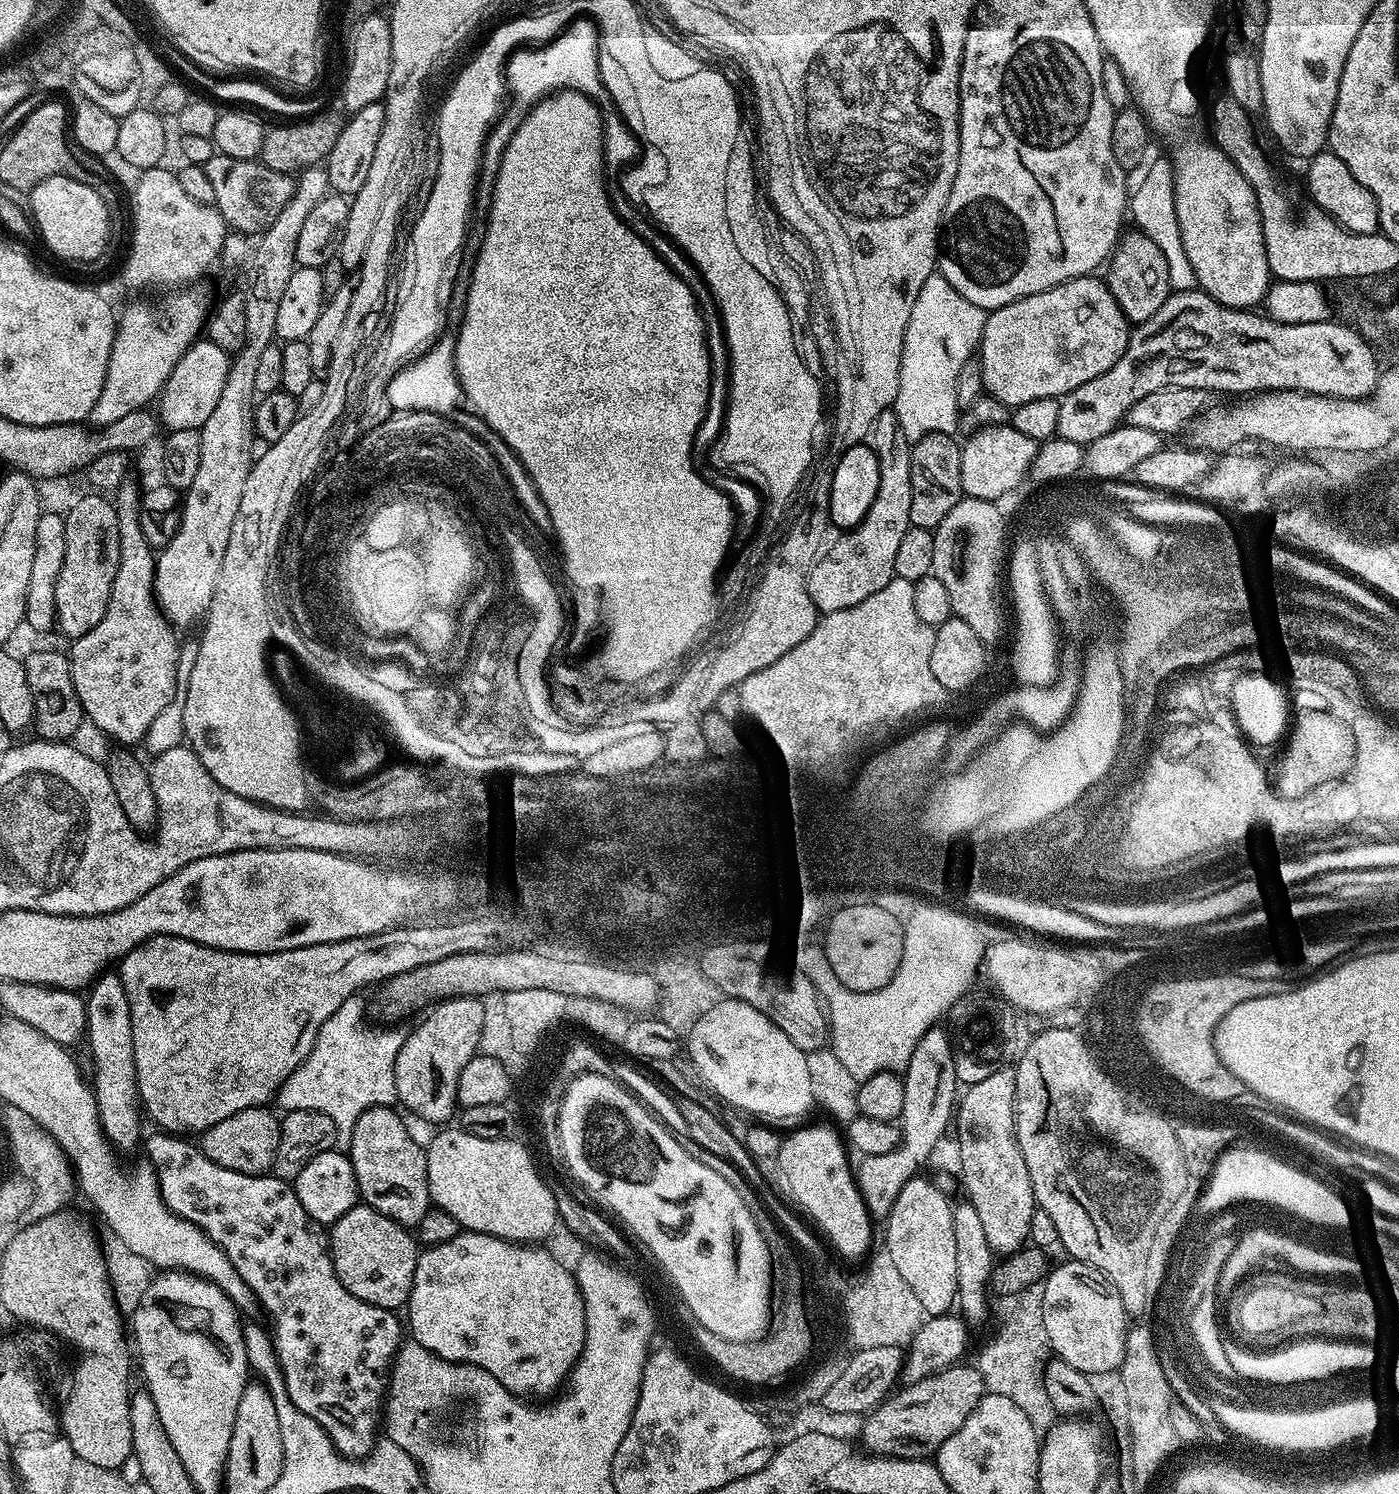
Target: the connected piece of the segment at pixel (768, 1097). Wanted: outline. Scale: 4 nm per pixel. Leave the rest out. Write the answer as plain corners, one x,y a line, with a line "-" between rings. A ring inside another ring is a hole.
731,998
718,1000
709,1003
703,1009
701,1016
696,1018
693,1028
686,1035
686,1050
688,1046
686,1056
697,1068
702,1080
728,1104
732,1104
745,1114
753,1112
756,1118
763,1118
768,1122
776,1122
772,1120
803,1121
805,1119
803,1116
814,1108
810,1090
808,1053
794,1046
794,1042
790,1042
790,1038
786,1038
784,1031
774,1022
770,1022
770,1018
762,1014
762,1010
754,1010
754,1006
741,1000

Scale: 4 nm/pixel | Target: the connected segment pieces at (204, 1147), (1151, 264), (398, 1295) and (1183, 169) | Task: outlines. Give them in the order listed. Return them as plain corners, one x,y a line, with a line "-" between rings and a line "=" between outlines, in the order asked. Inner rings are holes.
271,1107
247,1108
238,1110
238,1114
230,1114
230,1118
222,1118
222,1122
214,1122
199,1137
198,1147
210,1162
222,1166
226,1170
234,1170
238,1174
263,1176
272,1172
272,1164
278,1154
280,1141
280,1120
271,1112
=
1139,230
1131,231
1125,231
1116,241
1116,247
1106,264
1106,283
1124,319
1129,325
1137,326
1152,318
1170,295
1170,289
1164,284
1164,275
1170,271
1170,258
1158,250
1146,234
=
358,1202
331,1225
330,1251
338,1282
342,1282
354,1298
393,1310
407,1305
414,1282
418,1244
404,1225
386,1218
386,1214
368,1204
=
1212,142
1205,148
1184,148
1180,156
1171,157
1171,162
1175,168
1171,204
1174,228
1180,231
1180,248
1200,283
1199,291
1227,308
1252,310
1263,305
1270,273
1260,204
1250,182

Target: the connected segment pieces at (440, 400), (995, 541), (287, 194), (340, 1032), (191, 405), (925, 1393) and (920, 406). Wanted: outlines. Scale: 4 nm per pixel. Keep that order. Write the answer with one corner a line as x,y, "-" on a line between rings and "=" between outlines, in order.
576,24
576,28
572,28
572,32
568,32
568,36
564,36
564,40
560,40
560,44
552,44
552,48
544,48
544,52
540,52
540,56
532,56
532,52
524,52
524,56
513,52
509,56
506,65
506,88
510,93
510,99
507,101
506,107
501,111
496,123
493,124
488,137
484,140
484,149
480,155
480,170
476,173
476,189
472,195
472,211
468,217
468,228
464,232
464,244
460,247
460,255
454,264
454,275
450,280
452,293
449,296
447,293
446,296
446,323
444,330
440,333
440,337
422,355
417,356
412,363
404,365
388,379
386,389
386,404
389,404
389,409
395,410
397,413
432,412
441,418
453,415
452,424
455,427
464,428
470,435
485,444
492,452
494,459
500,464
500,468
504,472
504,476
508,480
513,494
516,496
517,503
523,508
523,515
529,521
532,519
538,527
545,528
545,530
552,527
550,514
546,510
546,506
542,502
542,498
538,494
530,474
524,469
522,462
514,454
514,450
510,450
510,446
506,446
506,442
502,442
499,434
485,420
477,416
475,412
471,410
456,412
464,400
464,391
460,389
460,379
456,376
456,343
458,342
460,327
466,318
466,298
470,298
470,282
474,274
474,266
478,262
478,254
482,250
482,242
486,242
486,230
488,229
488,219
490,218
490,206
494,198
494,186
498,182
498,170
502,170
502,154
506,154
506,146
510,146
510,138
514,138
518,126
522,126
524,119
547,96
551,96
553,92
559,92
563,84
576,84
577,92
582,88
588,88
588,92
592,92
592,96
604,96
604,90
602,90
602,84
600,84
600,76
596,76
595,56
598,52
602,52
602,40
600,40
600,36
596,36
596,27
590,24
=
964,496
942,518
932,534
934,538
934,562
931,575
942,582
950,594
952,615
962,618
980,641
986,646
1000,636
1000,608
996,605
996,571
1001,571
1000,551
1006,548
1004,516
990,500
=
214,154
210,162
203,166
206,178
214,185
214,207
220,211
224,223
229,229
237,233
262,234
282,214
282,206
290,202
293,192
294,180
287,172
272,170
260,162
254,160
235,160
229,156
=
356,994
346,998
342,1006
339,1006
338,1010
322,1023
313,1048
301,1065
294,1070
294,1074
290,1074
290,1078
286,1078
286,1082
274,1097
275,1103
280,1103
284,1107
285,1113
294,1110
314,1110
318,1114
326,1114
326,1118
330,1118
330,1122
334,1122
336,1139
340,1142
350,1139
354,1130
354,1122
358,1122
358,1118
366,1110
387,1108
397,1103
394,1062
398,1058
398,1050
402,1050
405,1033
399,1032
396,1026
371,1028
364,1021
364,1004
359,1000
360,998
=
207,338
197,339
186,350
186,354
182,354
178,366
174,366
170,378
164,384
164,391
158,397
158,416
168,432
199,430
204,425
218,403
218,397
222,395
222,386
226,386
229,363
229,352
=
957,1362
951,1368
918,1382
904,1384
899,1391
873,1408
863,1417
863,1447
877,1456
897,1456
903,1460
931,1457
941,1442
954,1434
954,1430
958,1430
958,1426
966,1422
966,1418
970,1418
970,1414
986,1394
978,1368
971,1363
964,1363
=
939,271
932,272
922,282
922,290
914,298
914,310
910,310
910,322
906,322
898,398
894,405
898,427
909,445
917,444
926,434
957,431
962,411
956,404
958,370
979,349
985,319
985,309
966,302

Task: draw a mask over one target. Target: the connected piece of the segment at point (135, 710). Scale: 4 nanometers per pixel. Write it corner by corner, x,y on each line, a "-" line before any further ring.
126,482
114,494
114,503
116,513
118,514
118,574
114,574
114,586
110,590
110,602
106,606
106,614
102,614
102,622
98,622
98,626
94,626
94,630
90,630
90,634
82,634
82,638
71,641
70,651
67,653
68,665
72,671
72,681
74,682
74,690
78,694
78,702
82,706
85,717
100,732
105,732
112,740
117,740
117,745
132,746
128,744
139,745
145,734
150,730
150,726
154,722
154,718
158,718
158,714
162,714
162,710
166,710
166,706
170,706
170,702
178,695
178,669
180,666
180,649
181,645
176,644
177,633
174,631
173,625
168,623
168,619
164,617
160,611
160,605
156,602
156,587
154,586
154,578
156,577
156,558
157,553
150,546
150,542
146,542
146,534
142,534
142,522
140,521
140,497
142,488
132,482

